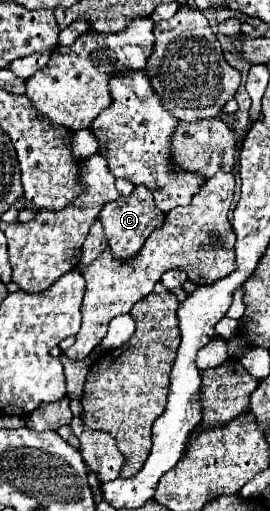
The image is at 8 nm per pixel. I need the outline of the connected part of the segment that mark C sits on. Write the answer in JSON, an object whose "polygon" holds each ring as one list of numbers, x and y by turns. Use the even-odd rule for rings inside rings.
{"polygon":[[136,186,130,196,120,196,118,200,106,204,100,212,100,222,104,226,104,234,108,238,112,254,120,260,126,260,138,254,138,250,146,242,146,238,152,234,152,230,162,226,164,214,158,210,158,206,154,206,152,194,146,190,146,186]]}

